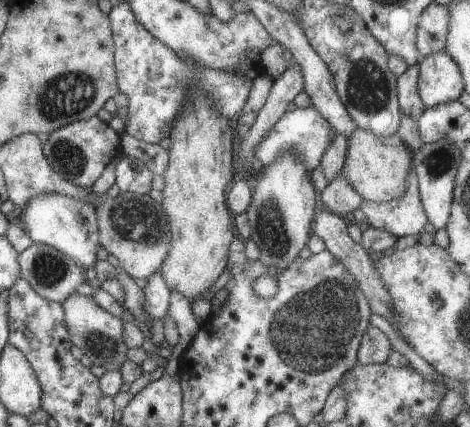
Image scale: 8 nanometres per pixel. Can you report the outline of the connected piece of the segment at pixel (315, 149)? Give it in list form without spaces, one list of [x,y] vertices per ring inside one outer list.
[[[312,105],[306,109],[295,109],[293,112],[286,111],[278,122],[265,134],[264,138],[254,149],[258,165],[269,165],[275,161],[282,151],[288,149],[301,158],[305,167],[311,172],[321,166],[321,158],[324,151],[330,146],[334,134],[330,123]]]

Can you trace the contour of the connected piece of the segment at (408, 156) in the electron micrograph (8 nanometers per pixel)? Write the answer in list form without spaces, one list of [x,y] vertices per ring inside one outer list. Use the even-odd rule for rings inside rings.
[[[357,128],[347,139],[347,155],[341,175],[350,186],[363,199],[375,203],[387,203],[402,196],[411,169],[413,152],[399,135],[376,136],[373,132]]]

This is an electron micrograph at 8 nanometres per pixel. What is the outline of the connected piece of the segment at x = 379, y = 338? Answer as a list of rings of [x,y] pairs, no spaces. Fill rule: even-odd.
[[[370,325],[362,337],[357,362],[363,365],[386,363],[392,349],[388,336],[379,328]]]

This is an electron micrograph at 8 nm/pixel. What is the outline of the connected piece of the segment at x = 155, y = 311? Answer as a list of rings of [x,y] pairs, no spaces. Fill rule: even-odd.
[[[161,270],[153,272],[147,280],[144,308],[151,319],[163,321],[169,314],[171,290]]]

